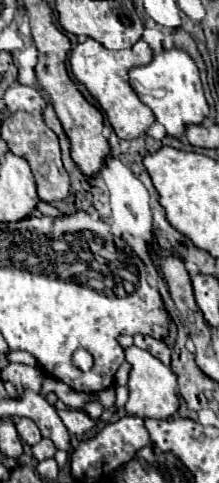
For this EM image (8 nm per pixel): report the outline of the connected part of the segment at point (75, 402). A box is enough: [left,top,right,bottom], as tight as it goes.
[42,377,98,409]

